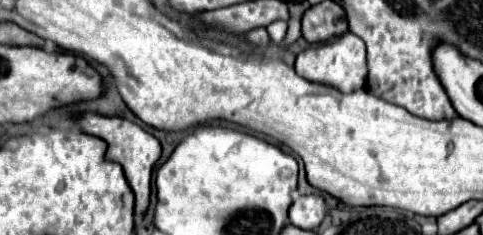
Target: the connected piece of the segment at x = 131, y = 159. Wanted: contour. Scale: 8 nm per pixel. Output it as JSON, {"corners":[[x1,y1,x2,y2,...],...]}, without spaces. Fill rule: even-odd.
{"corners":[[85,113,77,121,85,133,99,137,107,143,107,159,113,163,119,163,123,167,125,177,135,193,135,211,139,215,145,215,145,211,149,207,149,195,151,195,151,173,153,173,155,163,161,157,159,141,153,135,149,135,145,129,141,129,139,125,135,125,127,119,119,119,119,117,103,117,97,113]]}

